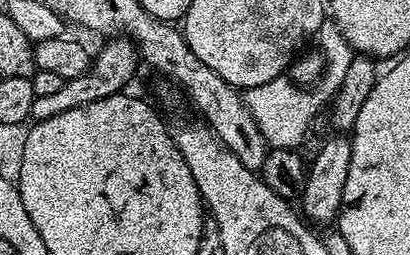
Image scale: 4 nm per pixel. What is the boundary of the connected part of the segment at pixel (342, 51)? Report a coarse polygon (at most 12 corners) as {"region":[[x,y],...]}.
{"region":[[323,26],[324,70],[309,86],[289,77],[245,88],[271,148],[301,148],[310,122],[340,89],[354,48]]}

